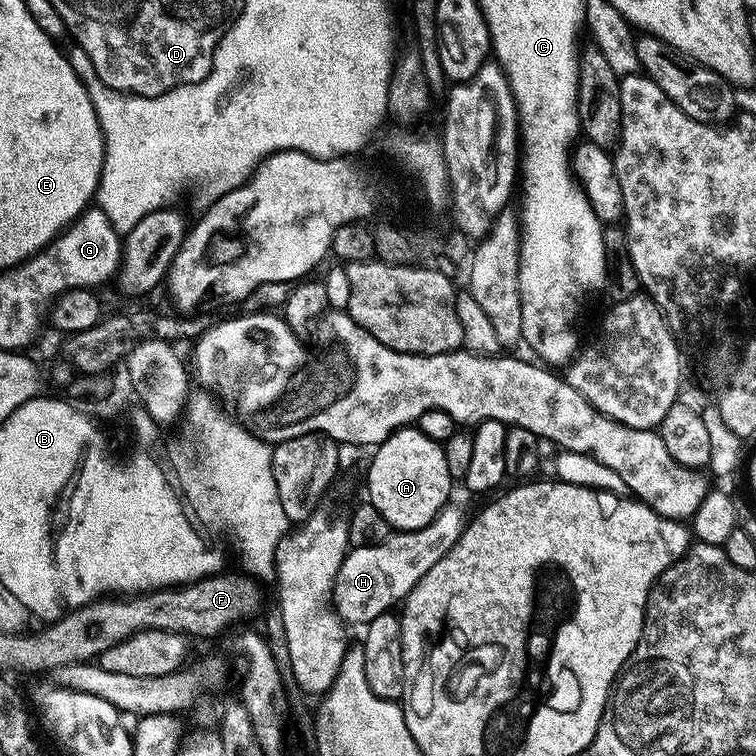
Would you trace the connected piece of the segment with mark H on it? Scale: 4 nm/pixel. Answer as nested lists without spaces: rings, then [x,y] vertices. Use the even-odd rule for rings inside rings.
[[[449,502],[429,524],[418,530],[396,530],[381,544],[353,547],[345,552],[336,581],[332,583],[332,606],[336,615],[345,625],[367,626],[378,614],[393,611],[410,595],[426,570],[456,545],[465,523],[463,510],[455,502]]]

